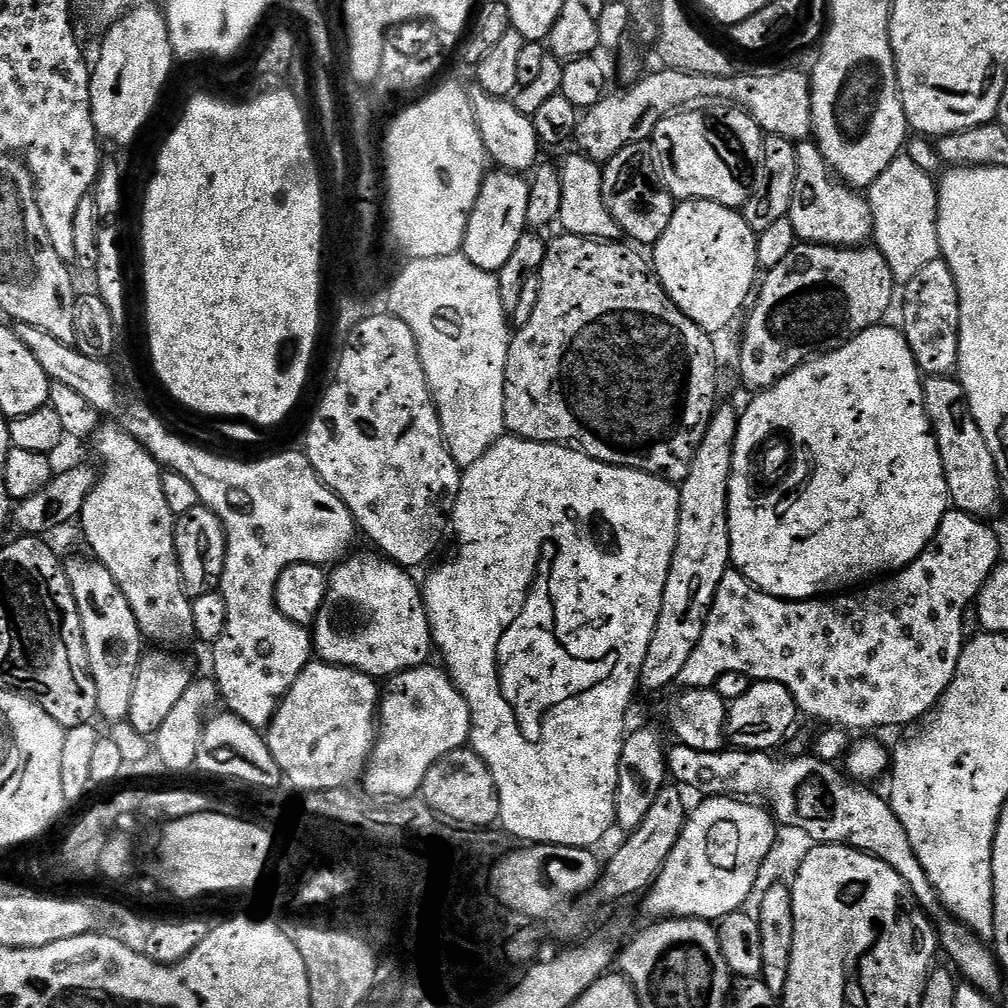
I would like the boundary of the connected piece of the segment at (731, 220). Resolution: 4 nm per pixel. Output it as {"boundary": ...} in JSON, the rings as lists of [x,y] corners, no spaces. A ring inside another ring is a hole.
{"boundary":[[[686,200],[677,203],[670,218],[670,226],[666,226],[666,234],[662,234],[660,241],[654,245],[654,271],[668,297],[678,306],[678,310],[682,310],[682,314],[686,314],[686,318],[694,321],[702,331],[717,334],[716,332],[722,331],[740,311],[745,311],[758,284],[757,235],[758,233],[744,221],[743,215],[737,209],[705,200]]]}

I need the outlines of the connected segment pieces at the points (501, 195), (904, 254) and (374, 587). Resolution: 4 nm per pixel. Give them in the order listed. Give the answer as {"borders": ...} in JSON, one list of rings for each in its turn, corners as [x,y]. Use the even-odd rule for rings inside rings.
{"borders":[[[[492,170],[485,175],[478,202],[474,202],[468,219],[462,249],[462,255],[474,262],[474,266],[496,274],[509,261],[514,248],[518,246],[518,238],[522,238],[528,228],[526,202],[529,187],[529,181],[514,172]]],[[[905,154],[896,156],[894,162],[867,189],[872,238],[899,285],[907,284],[923,266],[941,257],[937,222],[938,196],[935,179]]],[[[372,551],[373,553],[358,552],[339,561],[328,576],[328,588],[324,592],[324,601],[316,612],[316,623],[310,628],[315,655],[325,664],[336,663],[343,668],[349,667],[351,662],[351,668],[359,672],[364,671],[367,676],[373,678],[381,678],[380,676],[391,678],[411,668],[425,667],[429,663],[428,655],[433,655],[434,645],[431,627],[422,615],[422,604],[417,599],[422,592],[421,585],[412,581],[413,573],[409,569],[401,568],[399,564],[395,564],[383,555],[375,551]],[[336,592],[356,593],[343,600],[342,597],[336,596]],[[344,608],[352,612],[356,621],[348,620],[344,624]]]]}

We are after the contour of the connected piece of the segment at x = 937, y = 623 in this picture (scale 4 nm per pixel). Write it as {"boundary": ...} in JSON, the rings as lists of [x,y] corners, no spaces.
{"boundary":[[[949,510],[944,513],[942,522],[938,526],[934,538],[929,542],[928,548],[922,550],[922,554],[918,554],[918,558],[914,558],[914,562],[910,562],[904,568],[885,575],[867,586],[860,586],[855,590],[833,595],[831,598],[780,600],[776,596],[766,594],[760,588],[755,588],[741,572],[729,570],[722,578],[722,582],[718,582],[718,594],[714,594],[712,609],[708,611],[708,617],[702,630],[702,638],[698,638],[698,646],[694,646],[686,666],[682,666],[682,674],[678,681],[679,687],[684,690],[711,688],[716,685],[718,678],[722,678],[722,674],[741,672],[746,674],[749,681],[752,682],[769,680],[786,686],[786,690],[790,690],[790,694],[794,698],[797,709],[803,715],[805,712],[810,719],[821,720],[821,725],[835,726],[845,730],[853,730],[852,728],[892,728],[895,724],[912,724],[919,716],[921,718],[927,717],[940,703],[940,697],[948,689],[956,673],[958,658],[962,654],[966,643],[964,615],[967,612],[969,615],[970,605],[980,595],[986,578],[1002,560],[1000,540],[996,537],[995,530],[988,524],[991,523],[985,522],[979,516],[971,516],[968,512]]]}

